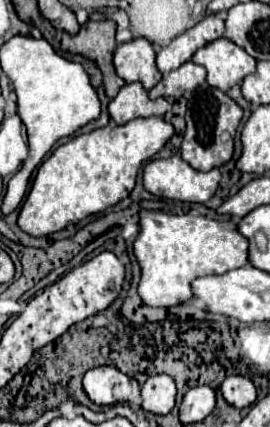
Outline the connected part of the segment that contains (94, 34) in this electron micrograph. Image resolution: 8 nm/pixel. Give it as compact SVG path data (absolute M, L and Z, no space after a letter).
M87 21L81 25L81 31L71 37L63 33L61 49L69 53L79 53L97 63L103 73L103 85L107 97L115 97L115 93L125 85L125 81L115 73L113 67L113 51L115 51L115 21Z

